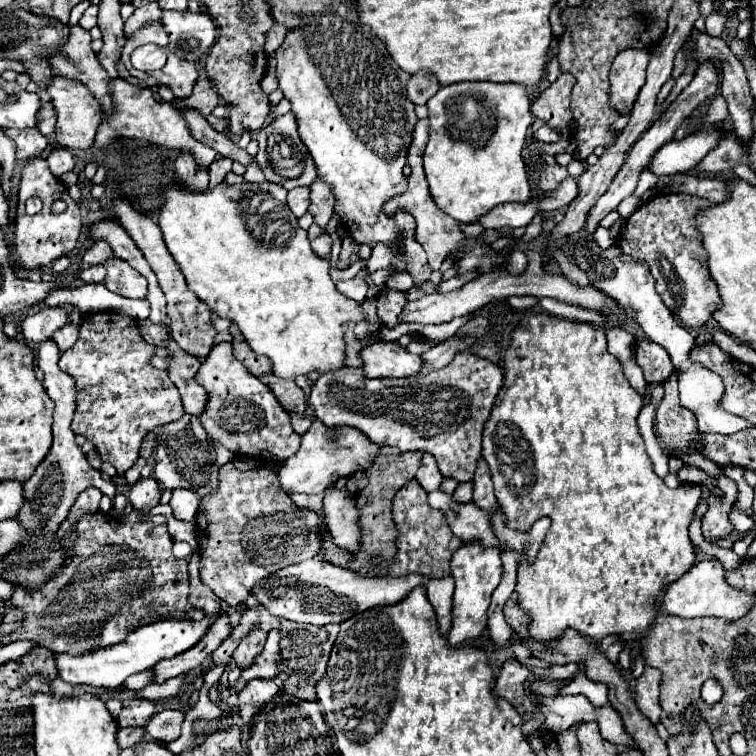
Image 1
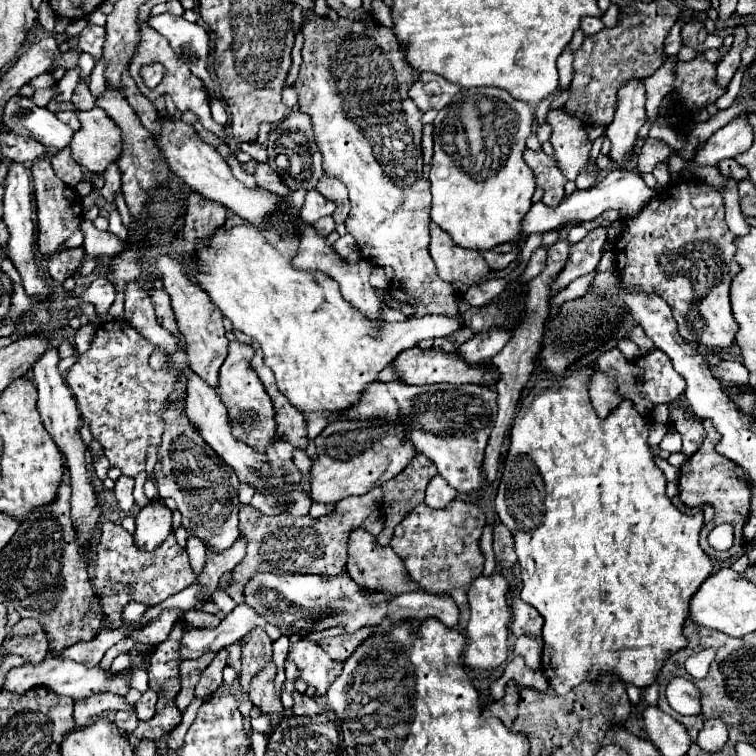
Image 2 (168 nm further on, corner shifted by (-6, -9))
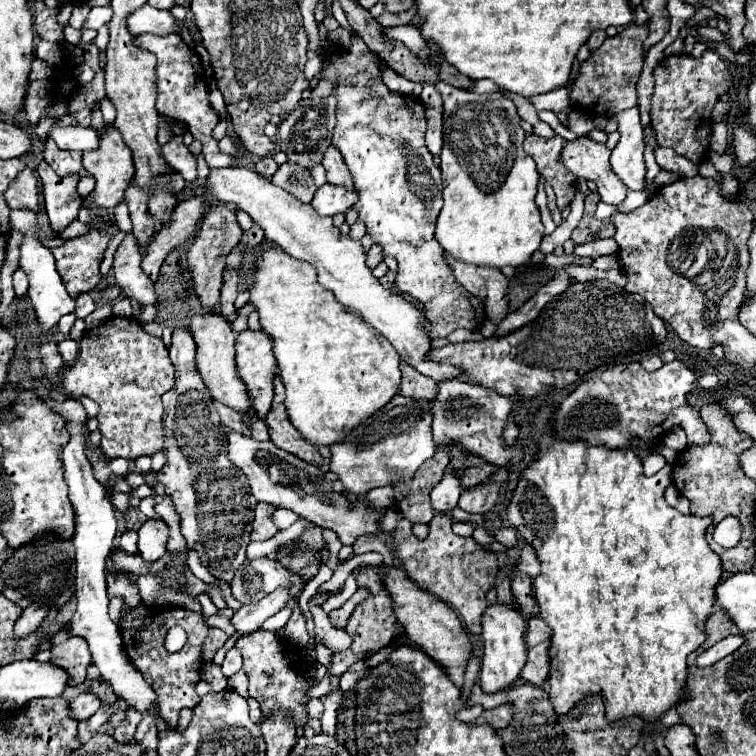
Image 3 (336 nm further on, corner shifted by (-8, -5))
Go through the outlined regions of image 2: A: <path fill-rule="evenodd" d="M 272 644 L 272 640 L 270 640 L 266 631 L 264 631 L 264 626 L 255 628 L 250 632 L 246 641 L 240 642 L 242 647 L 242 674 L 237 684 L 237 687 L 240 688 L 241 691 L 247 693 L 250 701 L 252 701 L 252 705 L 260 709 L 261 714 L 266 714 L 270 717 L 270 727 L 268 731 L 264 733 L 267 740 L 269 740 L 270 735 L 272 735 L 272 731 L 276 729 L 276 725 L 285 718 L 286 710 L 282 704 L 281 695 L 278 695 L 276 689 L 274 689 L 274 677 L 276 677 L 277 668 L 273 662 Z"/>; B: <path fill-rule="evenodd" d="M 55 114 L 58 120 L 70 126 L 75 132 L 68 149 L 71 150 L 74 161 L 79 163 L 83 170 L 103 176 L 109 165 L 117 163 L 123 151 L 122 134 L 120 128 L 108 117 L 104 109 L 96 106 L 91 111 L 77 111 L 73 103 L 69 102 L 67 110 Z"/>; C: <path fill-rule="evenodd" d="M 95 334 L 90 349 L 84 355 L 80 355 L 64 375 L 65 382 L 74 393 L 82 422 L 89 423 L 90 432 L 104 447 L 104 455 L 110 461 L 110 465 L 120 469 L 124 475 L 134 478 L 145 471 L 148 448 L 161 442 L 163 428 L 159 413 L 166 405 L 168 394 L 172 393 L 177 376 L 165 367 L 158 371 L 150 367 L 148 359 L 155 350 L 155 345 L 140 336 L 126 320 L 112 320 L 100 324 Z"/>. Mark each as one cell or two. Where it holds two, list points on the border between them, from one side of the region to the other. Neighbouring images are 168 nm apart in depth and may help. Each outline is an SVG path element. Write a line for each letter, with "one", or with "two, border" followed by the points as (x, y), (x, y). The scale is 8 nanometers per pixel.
A: two, border (272, 662), (268, 663), (250, 681), (247, 692)
B: two, border (67, 110), (73, 111), (79, 120), (80, 127), (76, 132)
C: one

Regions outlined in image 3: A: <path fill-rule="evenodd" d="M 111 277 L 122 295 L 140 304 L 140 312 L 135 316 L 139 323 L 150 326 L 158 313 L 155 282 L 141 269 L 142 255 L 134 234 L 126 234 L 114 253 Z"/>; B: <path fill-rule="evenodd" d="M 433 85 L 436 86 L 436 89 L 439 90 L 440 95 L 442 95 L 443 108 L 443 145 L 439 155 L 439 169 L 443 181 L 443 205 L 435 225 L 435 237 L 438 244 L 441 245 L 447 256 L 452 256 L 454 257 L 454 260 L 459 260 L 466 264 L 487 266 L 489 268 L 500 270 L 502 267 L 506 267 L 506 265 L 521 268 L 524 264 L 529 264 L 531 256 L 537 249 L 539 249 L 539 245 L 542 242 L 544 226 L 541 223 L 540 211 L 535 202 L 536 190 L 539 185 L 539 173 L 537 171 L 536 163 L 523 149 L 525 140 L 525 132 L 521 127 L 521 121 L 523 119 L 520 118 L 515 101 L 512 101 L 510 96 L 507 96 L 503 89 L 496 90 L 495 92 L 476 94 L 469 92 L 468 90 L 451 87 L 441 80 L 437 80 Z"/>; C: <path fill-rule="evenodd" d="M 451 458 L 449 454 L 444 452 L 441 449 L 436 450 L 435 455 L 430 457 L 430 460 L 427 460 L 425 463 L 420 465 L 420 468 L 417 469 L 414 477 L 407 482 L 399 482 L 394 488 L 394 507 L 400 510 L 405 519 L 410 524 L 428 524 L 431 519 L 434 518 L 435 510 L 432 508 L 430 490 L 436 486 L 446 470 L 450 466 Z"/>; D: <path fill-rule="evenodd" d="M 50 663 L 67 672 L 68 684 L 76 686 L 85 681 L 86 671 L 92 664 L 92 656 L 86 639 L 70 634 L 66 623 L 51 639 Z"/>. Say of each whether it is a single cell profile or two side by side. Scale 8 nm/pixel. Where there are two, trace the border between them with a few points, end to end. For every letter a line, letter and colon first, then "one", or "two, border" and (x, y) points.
A: one
B: one
C: one
D: one

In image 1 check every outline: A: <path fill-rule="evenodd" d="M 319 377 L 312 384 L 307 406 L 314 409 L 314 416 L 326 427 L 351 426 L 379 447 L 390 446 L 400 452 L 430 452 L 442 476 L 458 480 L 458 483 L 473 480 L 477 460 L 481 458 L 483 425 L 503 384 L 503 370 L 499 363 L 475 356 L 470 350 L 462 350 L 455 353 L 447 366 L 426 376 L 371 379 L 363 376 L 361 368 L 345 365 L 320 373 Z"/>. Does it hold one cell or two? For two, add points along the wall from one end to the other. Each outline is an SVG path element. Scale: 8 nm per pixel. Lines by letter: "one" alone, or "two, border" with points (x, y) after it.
A: one

